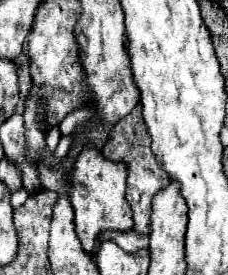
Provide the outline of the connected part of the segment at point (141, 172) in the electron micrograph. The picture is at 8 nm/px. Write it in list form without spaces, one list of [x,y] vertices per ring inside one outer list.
[[[136,105],[122,121],[118,121],[118,125],[114,125],[114,133],[110,133],[110,141],[106,141],[106,147],[102,147],[102,153],[110,161],[128,163],[128,203],[132,205],[132,211],[134,211],[134,231],[140,235],[148,235],[152,199],[158,191],[162,191],[166,185],[170,185],[170,177],[154,159],[154,153],[150,149],[150,135],[142,121],[140,109],[142,107]]]

